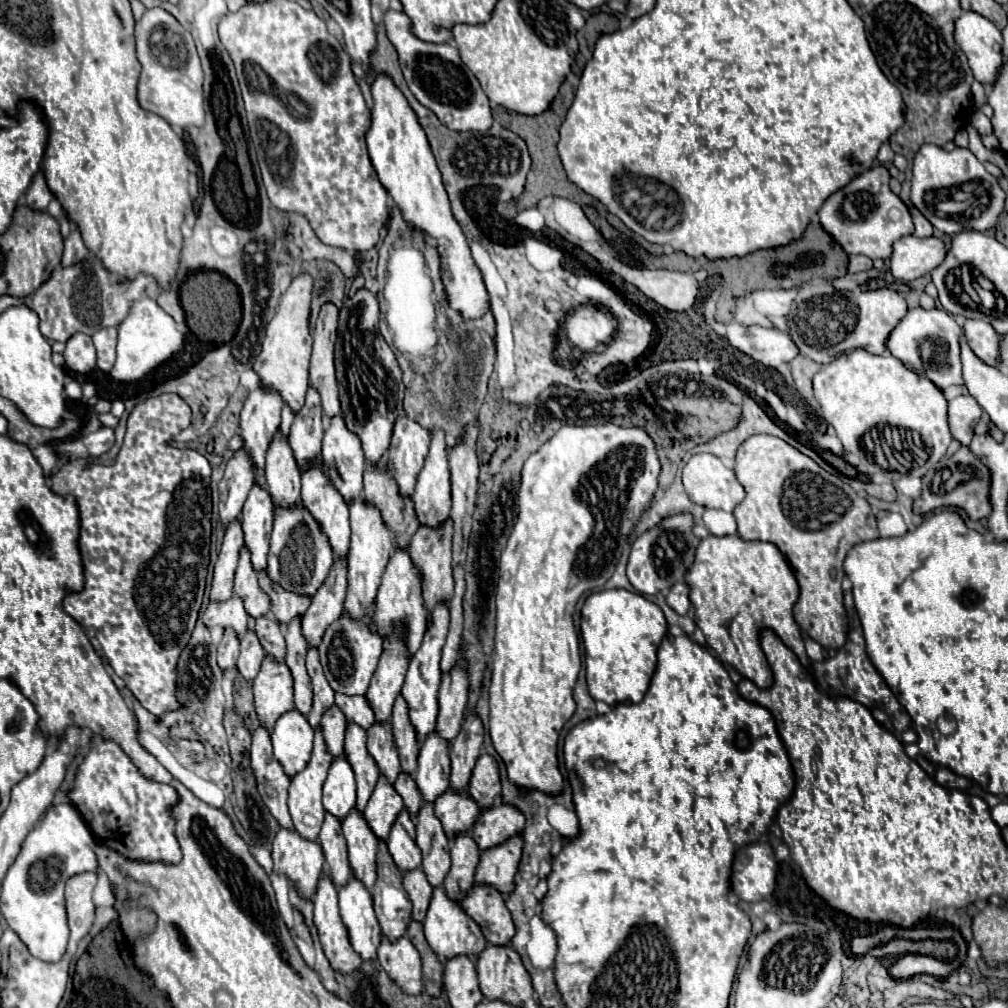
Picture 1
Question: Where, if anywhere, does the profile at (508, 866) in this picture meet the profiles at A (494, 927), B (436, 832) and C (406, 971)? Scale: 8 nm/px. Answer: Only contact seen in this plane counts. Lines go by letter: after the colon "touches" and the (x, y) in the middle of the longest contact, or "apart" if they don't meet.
A: touches (492, 886)
B: apart
C: apart

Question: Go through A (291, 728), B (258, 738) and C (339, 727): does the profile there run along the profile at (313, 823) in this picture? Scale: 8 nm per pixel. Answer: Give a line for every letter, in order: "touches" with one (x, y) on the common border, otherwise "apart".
A: touches (310, 755)
B: touches (287, 804)
C: touches (325, 741)

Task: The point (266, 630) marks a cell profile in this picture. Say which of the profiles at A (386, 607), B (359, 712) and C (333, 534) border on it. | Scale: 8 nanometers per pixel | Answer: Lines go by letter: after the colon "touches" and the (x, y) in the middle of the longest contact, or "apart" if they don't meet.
A: apart
B: apart
C: apart

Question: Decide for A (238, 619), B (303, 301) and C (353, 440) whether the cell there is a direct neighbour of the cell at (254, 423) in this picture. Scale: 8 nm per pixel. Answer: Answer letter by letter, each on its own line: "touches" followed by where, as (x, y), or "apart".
A: apart
B: touches (274, 391)
C: apart

